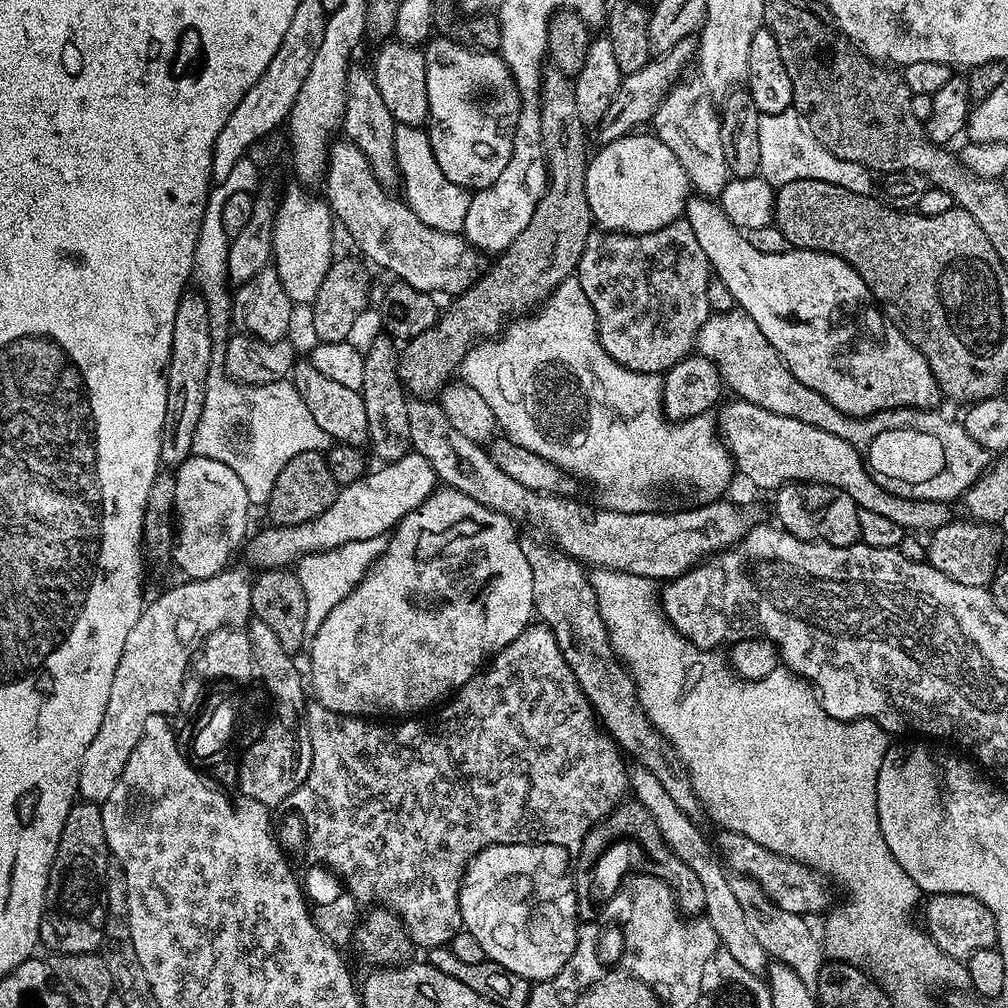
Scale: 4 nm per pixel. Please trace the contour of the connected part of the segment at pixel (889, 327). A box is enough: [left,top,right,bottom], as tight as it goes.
[684,194,942,416]

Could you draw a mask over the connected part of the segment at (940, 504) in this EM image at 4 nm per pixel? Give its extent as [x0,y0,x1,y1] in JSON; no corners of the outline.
[718,398,953,534]

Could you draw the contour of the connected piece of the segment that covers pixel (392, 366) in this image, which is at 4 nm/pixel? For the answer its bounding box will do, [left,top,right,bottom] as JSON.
[359,334,413,464]

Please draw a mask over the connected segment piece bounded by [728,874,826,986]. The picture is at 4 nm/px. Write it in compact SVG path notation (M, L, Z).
M729 875L730 890L734 893L734 899L738 901L738 907L742 909L742 915L746 917L746 926L758 938L758 946L775 963L790 966L798 978L808 985L815 985L820 967L826 963L826 953L819 935L812 933L809 922L803 915L798 913L787 913L781 907L776 906L763 892L758 882L750 877L740 875Z

